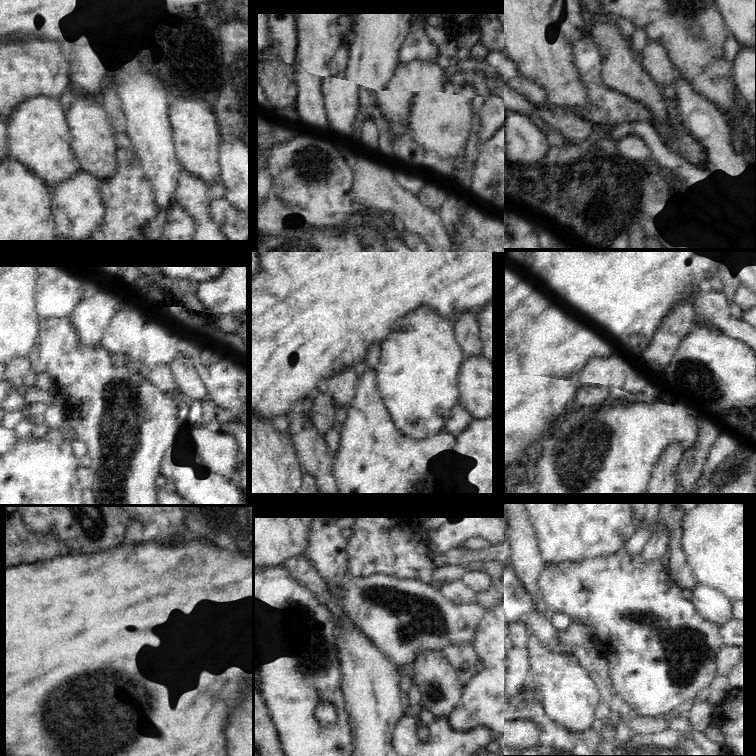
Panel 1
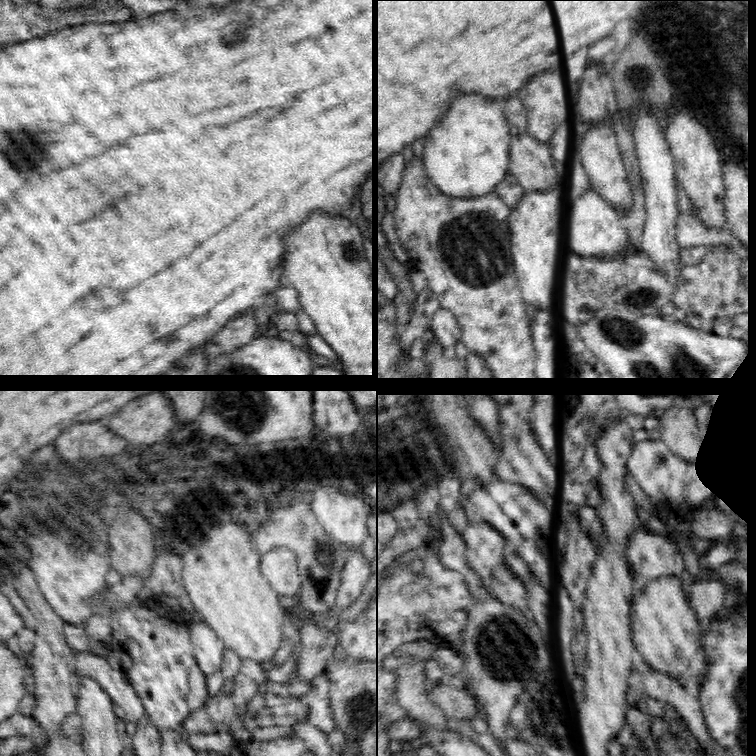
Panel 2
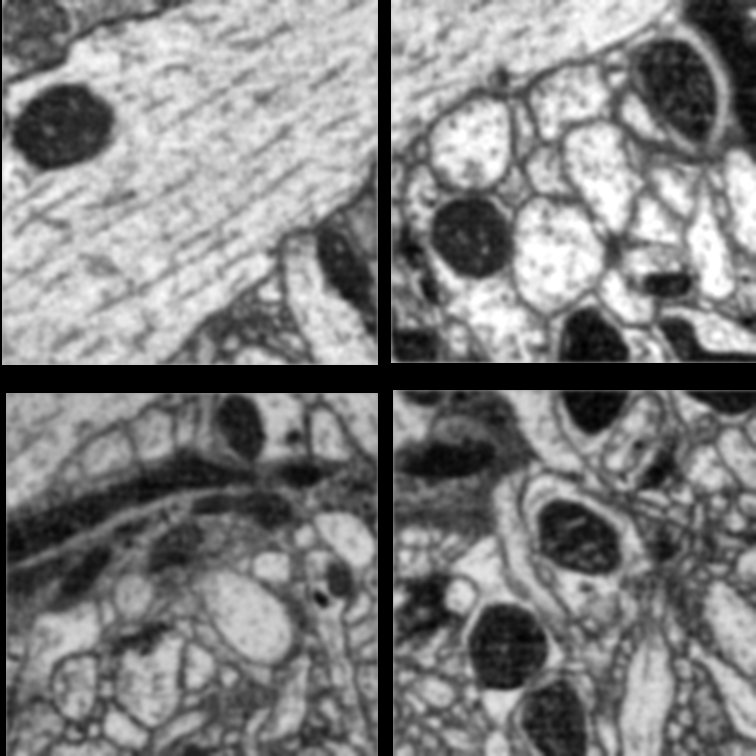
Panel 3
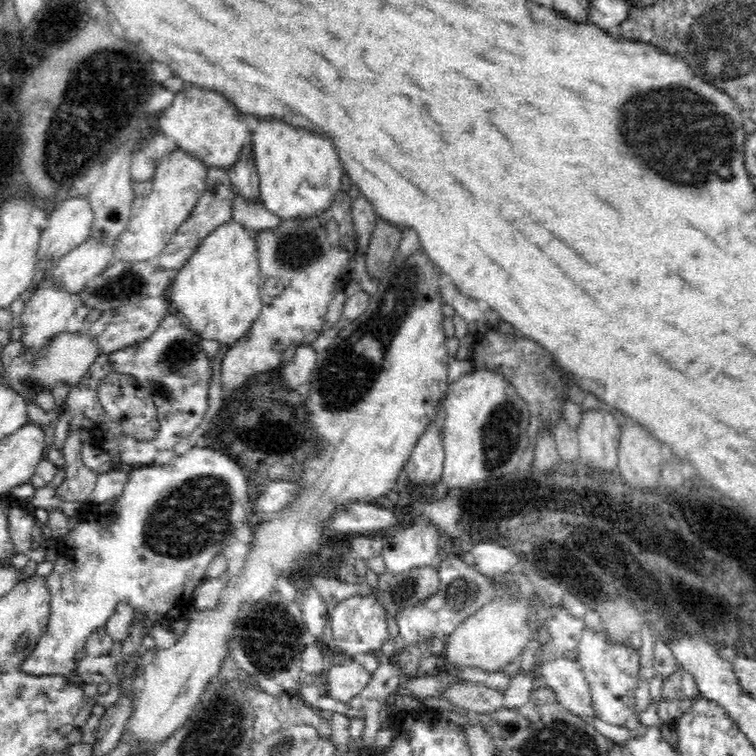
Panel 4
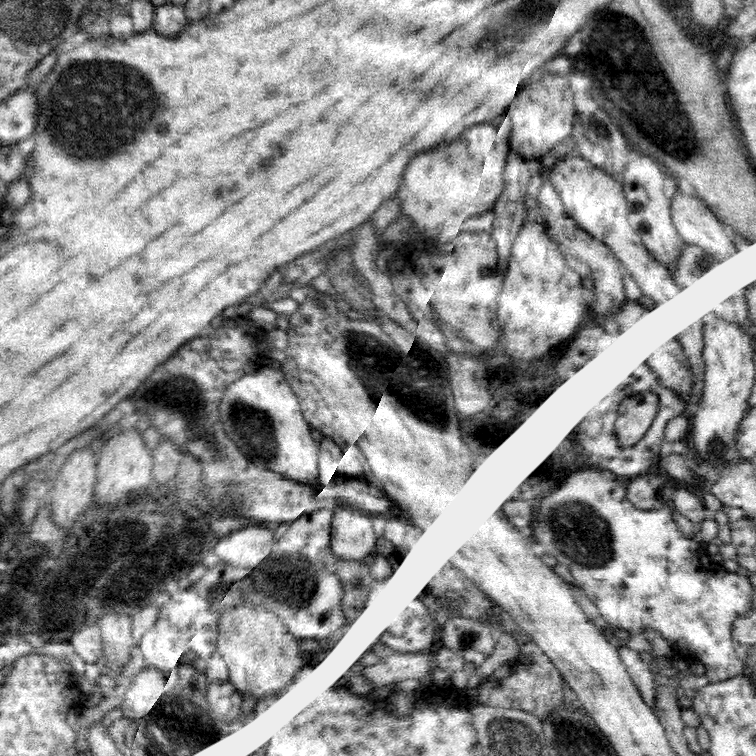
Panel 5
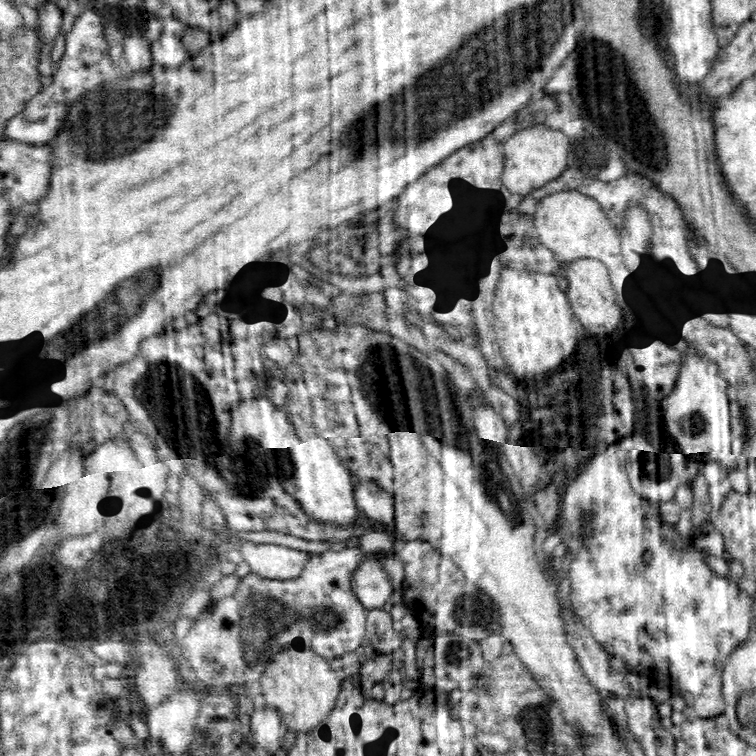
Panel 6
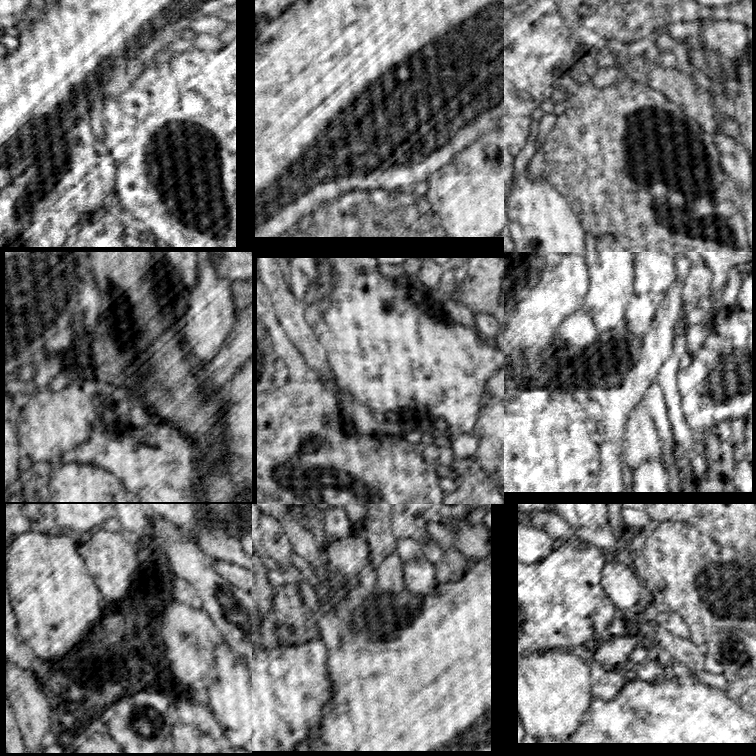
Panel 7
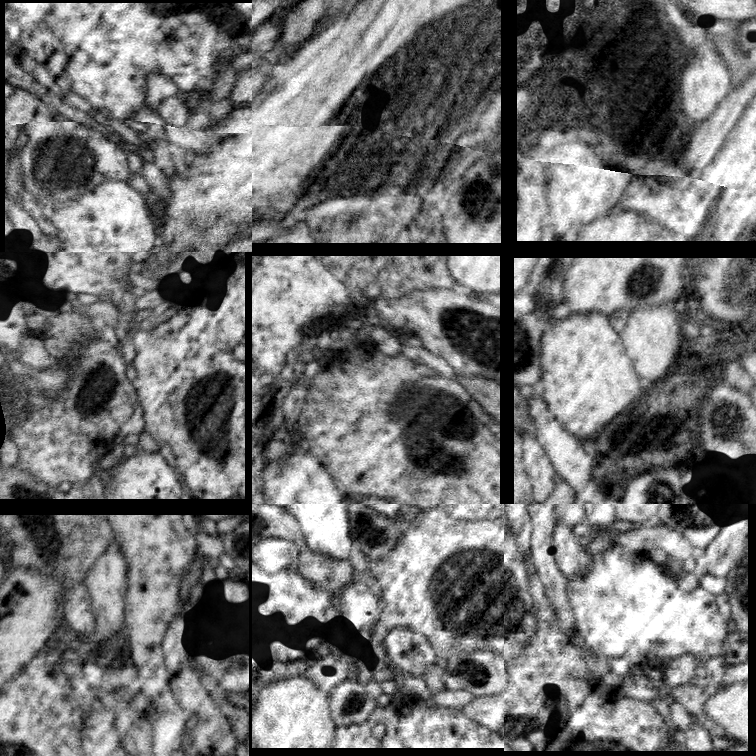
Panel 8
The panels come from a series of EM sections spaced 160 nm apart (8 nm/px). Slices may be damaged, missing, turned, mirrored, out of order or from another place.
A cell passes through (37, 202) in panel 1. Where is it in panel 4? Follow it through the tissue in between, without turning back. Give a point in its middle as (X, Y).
(217, 292)

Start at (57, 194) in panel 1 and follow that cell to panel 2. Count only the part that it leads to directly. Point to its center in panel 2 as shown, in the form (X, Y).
(590, 227)

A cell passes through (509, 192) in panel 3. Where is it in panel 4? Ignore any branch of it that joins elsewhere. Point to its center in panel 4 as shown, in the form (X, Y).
(252, 217)

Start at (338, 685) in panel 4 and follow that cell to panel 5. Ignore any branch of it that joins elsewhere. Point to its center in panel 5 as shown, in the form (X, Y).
(396, 667)

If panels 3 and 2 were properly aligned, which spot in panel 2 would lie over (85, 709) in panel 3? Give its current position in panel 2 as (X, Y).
(107, 688)

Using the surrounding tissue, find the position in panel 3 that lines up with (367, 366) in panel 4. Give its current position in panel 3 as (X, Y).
(400, 354)

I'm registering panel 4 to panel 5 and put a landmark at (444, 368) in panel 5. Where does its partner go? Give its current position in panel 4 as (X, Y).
(305, 375)

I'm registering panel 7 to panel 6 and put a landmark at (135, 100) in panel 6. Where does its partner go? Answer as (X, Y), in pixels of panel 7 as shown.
(384, 597)

